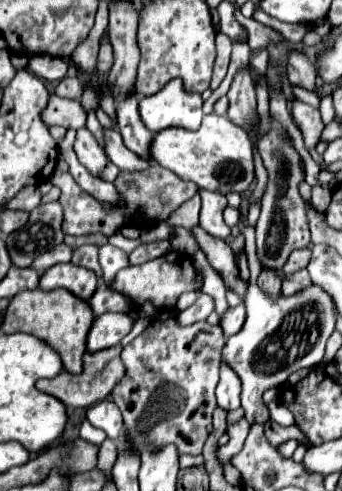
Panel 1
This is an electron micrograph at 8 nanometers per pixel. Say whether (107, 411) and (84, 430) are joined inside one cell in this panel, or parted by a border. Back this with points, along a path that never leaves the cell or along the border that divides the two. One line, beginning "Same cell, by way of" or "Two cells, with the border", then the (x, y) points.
Two cells, with the border (86, 419), (90, 421), (90, 423), (94, 427), (102, 429), (102, 431), (106, 433), (106, 437), (108, 437), (107, 440)

